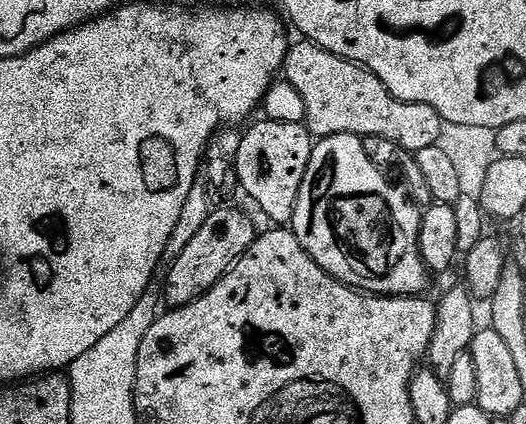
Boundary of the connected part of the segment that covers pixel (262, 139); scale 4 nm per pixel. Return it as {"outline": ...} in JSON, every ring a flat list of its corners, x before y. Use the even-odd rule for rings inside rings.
{"outline":[[264,118,262,122,252,122,246,128,248,131,244,130,242,132,243,140,241,141,241,149,237,149,237,157,235,158,233,170,242,194,244,191,275,222,272,224,287,225,290,224,293,213,295,212,297,193,301,193,301,181,305,181,305,169,309,169,313,136,302,123,285,125,281,121,273,121,268,118]]}

